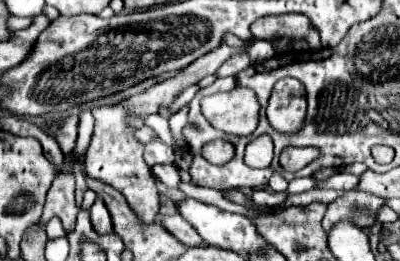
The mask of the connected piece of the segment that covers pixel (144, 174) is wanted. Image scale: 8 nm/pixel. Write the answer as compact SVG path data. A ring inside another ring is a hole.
M221 45L215 51L207 53L205 57L199 57L199 61L195 61L193 65L185 67L183 71L179 71L175 77L161 81L153 87L149 87L143 93L137 93L121 103L115 105L95 105L91 109L93 117L95 117L95 133L91 139L91 145L83 157L83 167L85 167L85 175L97 181L103 181L111 187L115 187L119 193L123 193L131 205L131 209L145 221L145 223L153 223L157 213L159 213L159 191L155 185L155 177L151 167L145 163L143 159L143 143L139 143L135 139L135 127L127 125L127 117L141 117L145 119L149 113L159 113L159 107L169 107L171 101L177 99L177 95L187 89L189 85L197 83L199 79L213 75L221 63L225 59L229 59L233 53L239 53L237 49L229 47L229 45Z

